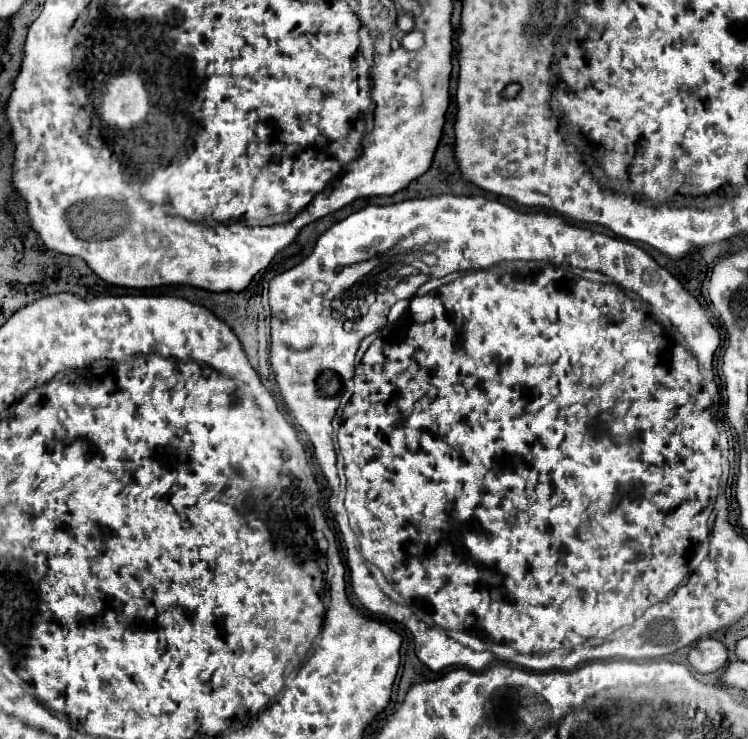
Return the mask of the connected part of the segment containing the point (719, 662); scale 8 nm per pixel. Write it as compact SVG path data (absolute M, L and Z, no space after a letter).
M700 639L688 651L688 661L698 673L714 673L728 665L728 651L716 639Z

